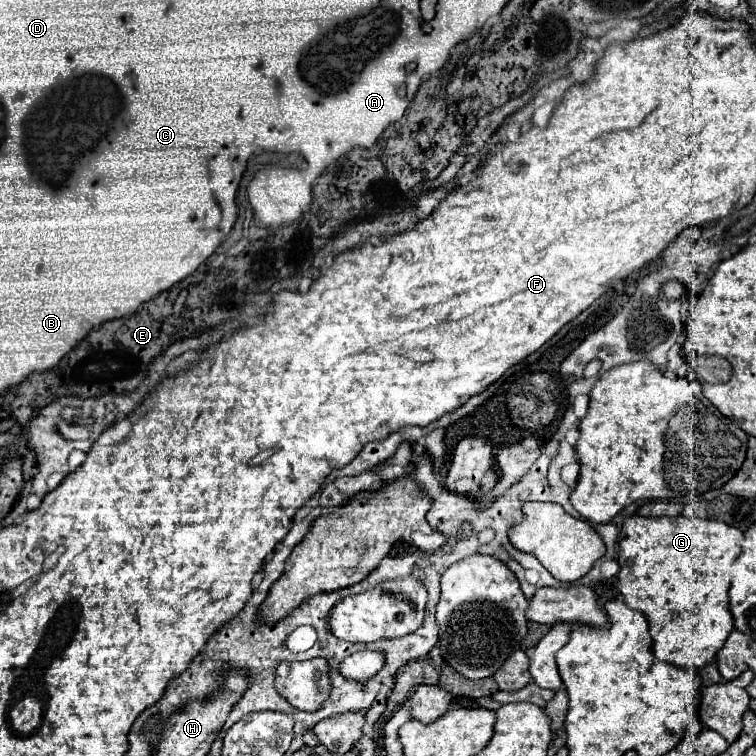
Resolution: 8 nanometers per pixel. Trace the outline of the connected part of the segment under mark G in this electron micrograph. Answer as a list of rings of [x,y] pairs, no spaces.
[[[633,515],[633,517],[627,517],[625,523],[623,523],[623,529],[619,533],[619,565],[621,565],[621,571],[619,571],[619,591],[623,593],[625,597],[625,603],[631,607],[631,609],[641,609],[641,613],[647,617],[649,621],[649,633],[653,637],[653,653],[657,659],[661,661],[667,661],[667,663],[673,663],[677,667],[693,667],[693,669],[701,669],[703,665],[707,665],[715,655],[717,651],[721,649],[721,645],[725,643],[725,639],[729,637],[729,633],[733,631],[733,615],[729,611],[729,585],[731,585],[731,579],[733,579],[733,563],[737,559],[737,555],[743,551],[743,539],[745,539],[745,532],[723,523],[723,521],[711,521],[711,519],[695,519],[695,517],[685,517],[685,515],[679,515],[677,519],[673,517],[641,517],[641,515]]]

